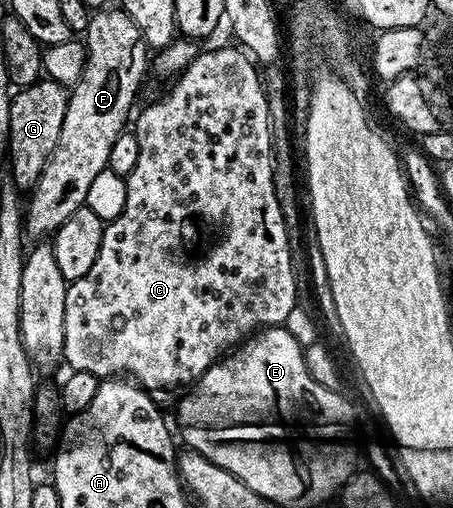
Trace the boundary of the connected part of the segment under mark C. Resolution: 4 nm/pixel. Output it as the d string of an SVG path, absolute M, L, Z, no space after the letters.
M235 48L200 51L199 56L178 75L179 81L172 86L167 97L149 105L139 117L134 117L133 131L139 143L139 153L137 166L133 166L133 170L125 177L127 197L123 209L104 227L101 250L97 254L97 262L93 262L93 270L70 281L65 294L62 359L65 364L67 360L66 367L100 378L126 374L160 406L166 406L170 400L178 401L184 389L194 384L201 374L205 374L205 370L209 370L209 366L220 359L221 354L238 345L242 336L250 337L260 326L286 325L289 312L297 305L297 281L295 266L291 263L291 247L287 241L287 223L283 221L281 206L273 190L273 149L265 84L252 57L246 51Z

